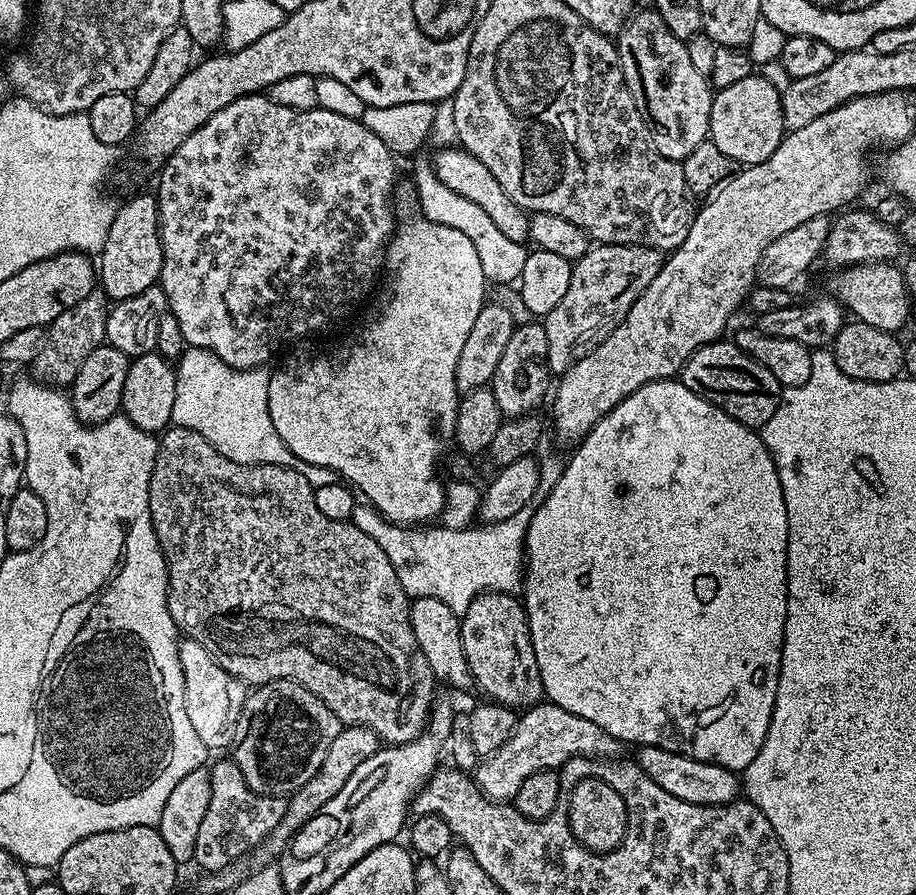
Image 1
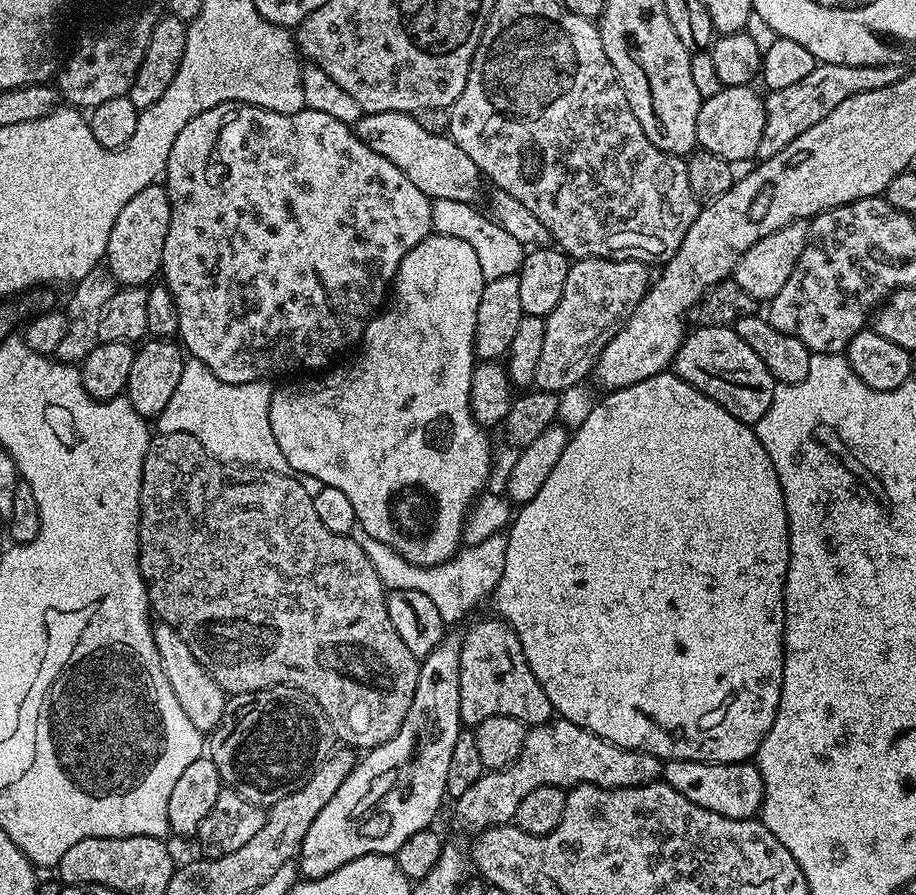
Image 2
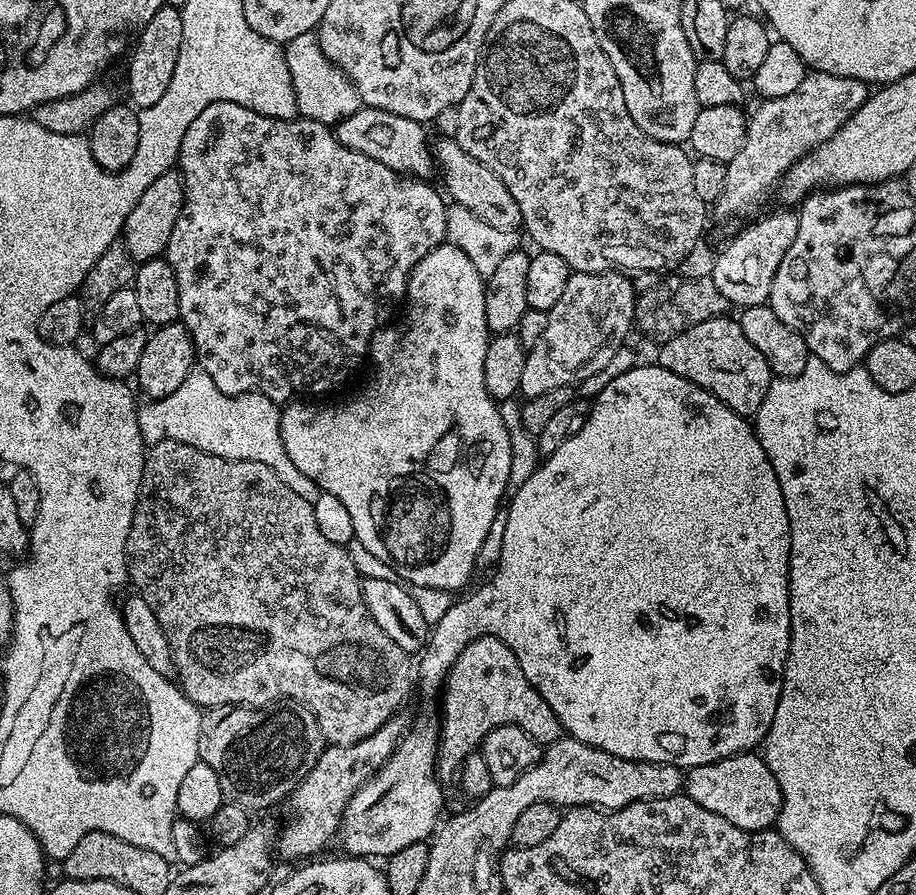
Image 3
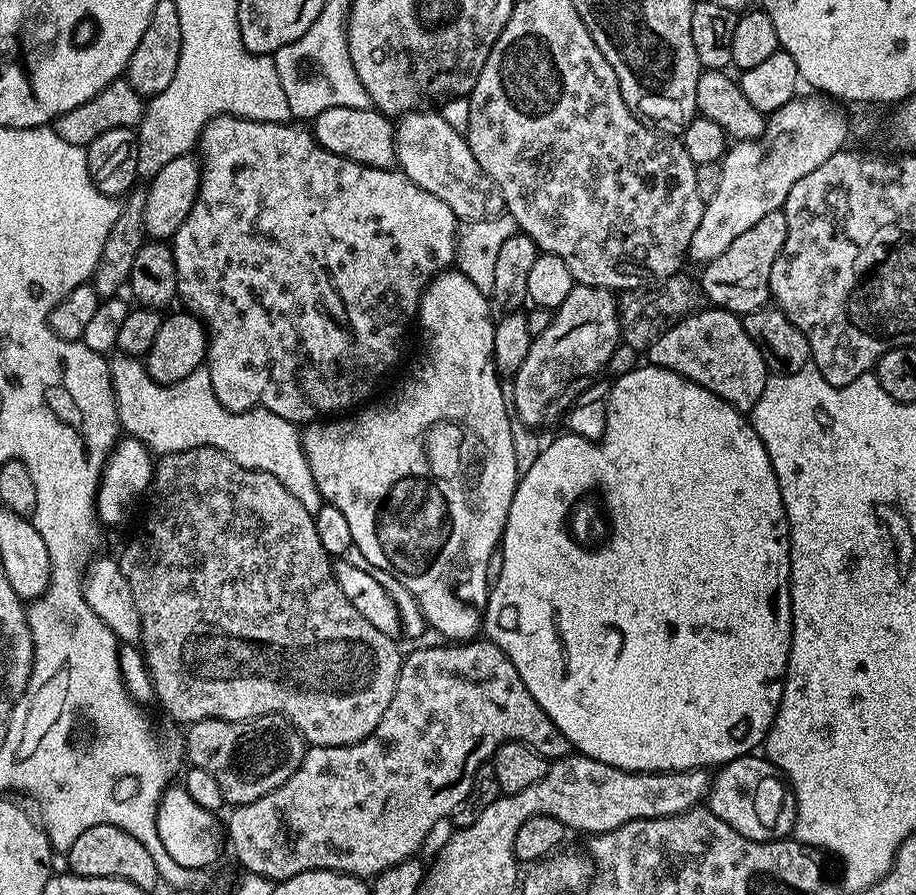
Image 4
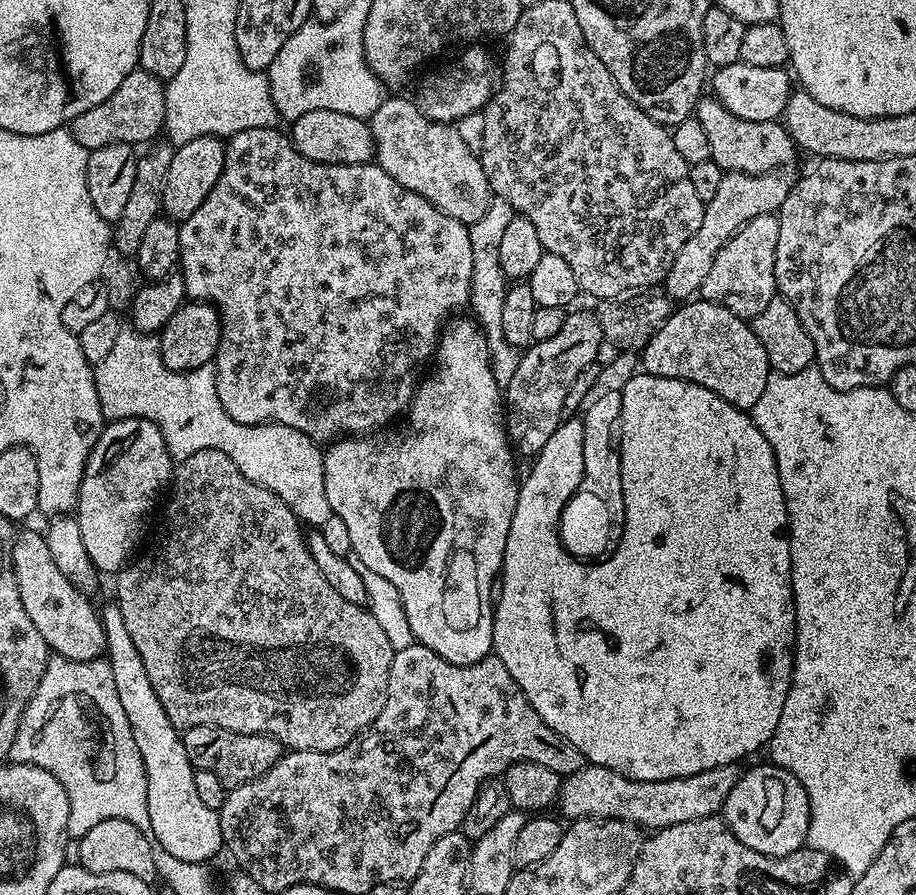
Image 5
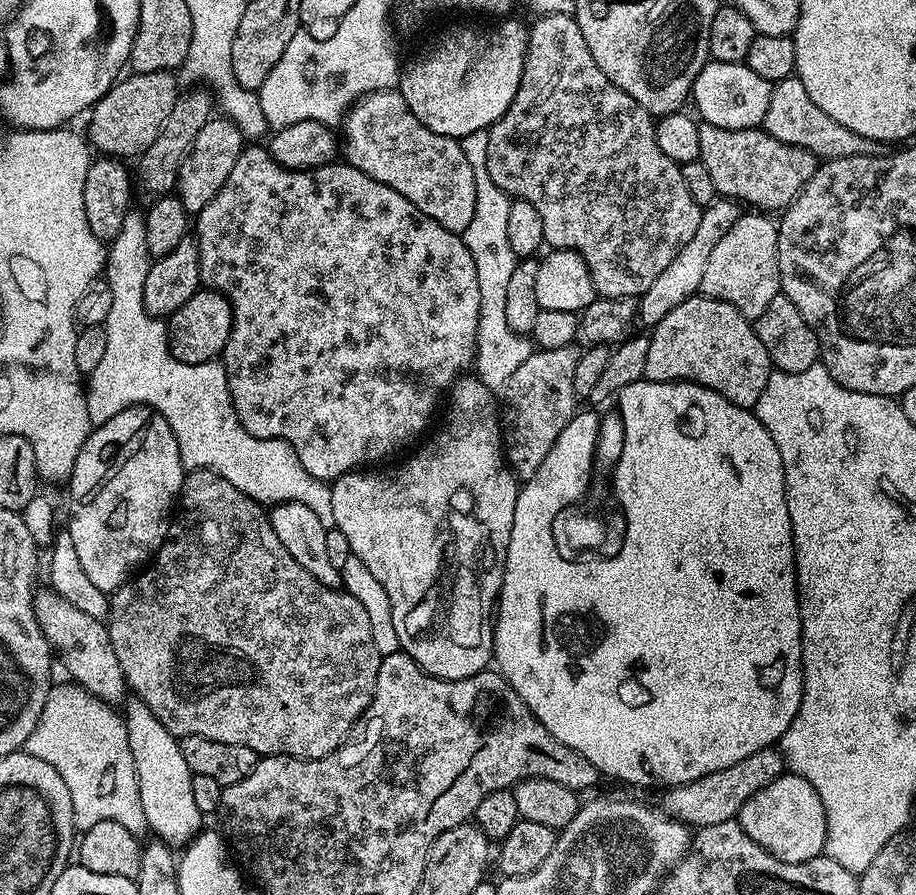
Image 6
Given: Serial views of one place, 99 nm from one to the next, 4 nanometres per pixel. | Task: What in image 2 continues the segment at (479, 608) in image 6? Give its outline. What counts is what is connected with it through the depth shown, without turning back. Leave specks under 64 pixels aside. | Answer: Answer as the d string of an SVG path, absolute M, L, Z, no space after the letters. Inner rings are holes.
M428 236L402 258L390 289L388 312L386 308L372 317L364 331L364 339L358 345L358 351L351 357L353 360L349 364L341 363L327 369L323 374L317 375L320 376L317 380L300 380L297 384L273 387L270 398L270 430L274 430L274 442L278 442L278 450L282 450L286 462L290 462L293 473L304 478L318 478L318 482L322 482L324 486L342 490L342 494L346 494L354 506L356 524L364 536L390 546L402 558L424 568L445 564L456 555L462 544L464 520L469 509L485 491L489 477L494 472L494 448L488 445L489 433L476 423L470 410L470 380L478 363L474 350L474 330L478 322L478 302L482 298L485 283L482 266L478 266L478 254L474 254L470 242L462 242L462 238L453 236Z

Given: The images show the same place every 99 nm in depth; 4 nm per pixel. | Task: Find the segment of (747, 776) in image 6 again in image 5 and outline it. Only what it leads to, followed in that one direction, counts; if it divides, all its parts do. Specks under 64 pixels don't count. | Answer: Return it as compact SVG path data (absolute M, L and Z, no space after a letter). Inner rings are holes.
M588 764L582 770L563 777L558 801L559 815L568 816L569 821L589 818L625 820L641 829L669 828L717 815L723 809L726 798L730 798L730 790L734 790L740 774L741 769L736 764L727 764L714 770L702 770L702 774L690 774L686 778L631 780L609 768Z

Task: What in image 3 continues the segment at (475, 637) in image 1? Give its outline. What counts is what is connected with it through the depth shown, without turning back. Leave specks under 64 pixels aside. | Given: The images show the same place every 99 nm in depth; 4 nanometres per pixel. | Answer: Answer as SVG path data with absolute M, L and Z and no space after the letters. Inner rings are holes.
M483 636L454 662L444 681L442 701L444 700L444 717L438 720L440 725L440 750L438 753L438 772L441 777L455 777L460 765L471 752L479 749L480 743L498 726L518 726L530 734L542 746L553 744L561 739L562 729L554 710L530 686L526 674L522 674L522 666L518 666L518 658L498 638Z

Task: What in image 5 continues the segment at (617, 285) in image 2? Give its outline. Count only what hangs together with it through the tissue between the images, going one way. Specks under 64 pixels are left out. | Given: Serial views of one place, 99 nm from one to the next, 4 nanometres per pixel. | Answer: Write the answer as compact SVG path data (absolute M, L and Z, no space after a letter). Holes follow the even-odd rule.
M568 312L562 330L554 338L535 341L521 355L518 370L506 381L506 427L508 439L515 451L527 458L535 458L546 446L550 434L558 430L562 422L562 406L570 386L586 370L586 366L597 363L596 355L605 339L599 319L588 312Z

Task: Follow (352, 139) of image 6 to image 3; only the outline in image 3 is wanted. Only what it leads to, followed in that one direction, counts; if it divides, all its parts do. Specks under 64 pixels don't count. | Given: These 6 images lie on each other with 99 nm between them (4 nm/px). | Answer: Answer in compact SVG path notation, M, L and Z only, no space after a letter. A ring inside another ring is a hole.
M456 139L440 140L437 144L435 141L434 164L438 172L444 175L445 189L443 188L443 191L449 197L452 195L456 199L453 201L459 207L470 210L470 214L478 214L478 218L482 218L482 222L487 222L489 226L498 226L498 230L516 230L521 227L518 202L514 202L510 190L506 190L502 178L498 178L498 174L494 174L494 170L482 166L482 162L478 162L478 158L474 158L469 152L462 150L462 146Z

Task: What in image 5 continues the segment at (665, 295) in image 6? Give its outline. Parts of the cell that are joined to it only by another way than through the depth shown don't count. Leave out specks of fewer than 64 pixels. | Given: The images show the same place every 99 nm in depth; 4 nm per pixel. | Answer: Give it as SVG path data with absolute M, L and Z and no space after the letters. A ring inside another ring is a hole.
M743 172L724 175L714 198L710 198L710 202L704 206L702 226L698 226L694 238L690 238L690 242L686 242L682 250L678 250L678 258L674 258L668 277L664 280L663 291L673 301L688 302L699 293L706 274L710 274L710 266L714 266L714 258L718 258L718 250L722 250L724 243L743 224L759 216L779 213L782 202L786 202L788 191L792 189L793 181L775 180L776 178L772 174L749 176Z

